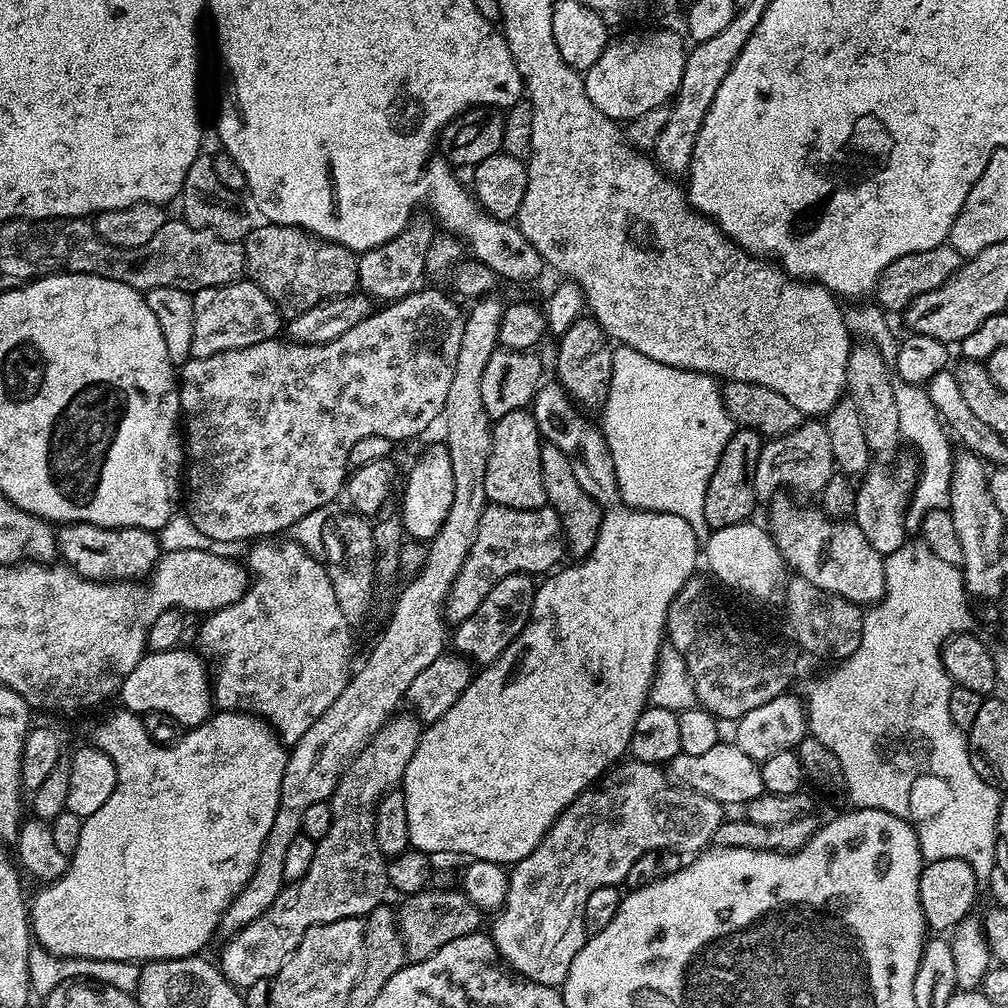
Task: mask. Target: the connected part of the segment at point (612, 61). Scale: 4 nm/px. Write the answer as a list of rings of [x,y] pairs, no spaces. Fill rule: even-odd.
[[[652,28],[649,32],[632,31],[636,30],[625,31],[628,33],[617,40],[616,37],[609,39],[602,50],[602,58],[598,58],[598,62],[594,62],[594,66],[590,66],[588,71],[583,73],[584,89],[590,102],[594,102],[594,106],[598,106],[602,114],[617,122],[636,120],[646,114],[646,110],[665,107],[680,89],[682,70],[686,66],[689,53],[689,49],[684,48],[685,37],[680,37],[672,28]]]

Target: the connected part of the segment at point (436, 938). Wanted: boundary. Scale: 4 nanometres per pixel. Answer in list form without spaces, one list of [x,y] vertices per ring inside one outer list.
[[[455,887],[434,888],[416,892],[413,896],[407,897],[403,901],[404,905],[399,905],[398,908],[400,937],[408,960],[412,962],[430,958],[430,954],[442,950],[446,942],[454,942],[454,938],[462,938],[481,927],[482,910],[474,906],[474,902],[470,902],[463,890],[457,890]]]

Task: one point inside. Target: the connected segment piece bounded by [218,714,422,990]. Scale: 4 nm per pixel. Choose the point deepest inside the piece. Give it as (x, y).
(349, 876)

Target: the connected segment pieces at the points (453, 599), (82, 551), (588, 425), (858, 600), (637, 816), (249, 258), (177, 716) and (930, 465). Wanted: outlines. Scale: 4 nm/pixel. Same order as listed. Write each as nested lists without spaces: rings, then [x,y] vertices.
[[[488,504],[478,518],[478,534],[470,546],[470,554],[466,562],[462,562],[462,570],[458,570],[458,578],[454,578],[448,599],[444,601],[447,623],[455,626],[470,618],[470,614],[482,606],[482,598],[486,598],[486,594],[490,594],[492,587],[502,582],[502,578],[519,572],[551,573],[565,556],[564,521],[561,513],[555,512],[552,506],[514,510],[510,506]]]
[[[61,524],[56,528],[56,546],[63,563],[85,580],[139,581],[147,577],[162,555],[157,533],[144,528],[103,528],[93,524]]]
[[[543,383],[536,392],[530,411],[535,418],[540,435],[549,443],[558,446],[571,459],[571,473],[581,493],[588,496],[591,503],[607,510],[619,503],[614,458],[610,454],[610,446],[606,442],[603,431],[588,420],[581,409],[576,408],[572,398],[559,383]]]
[[[780,494],[767,505],[766,527],[772,533],[772,541],[775,544],[832,544],[832,548],[828,548],[828,560],[824,560],[824,568],[820,568],[814,586],[861,606],[880,601],[886,590],[884,556],[870,546],[859,526],[851,519],[834,520],[818,506],[795,504],[791,499],[795,500],[791,495]]]
[[[628,758],[609,768],[592,787],[584,791],[578,798],[574,798],[574,802],[550,826],[550,830],[544,835],[542,842],[538,842],[538,846],[534,846],[534,850],[530,854],[526,854],[526,858],[522,858],[516,864],[511,865],[510,871],[508,872],[506,902],[500,908],[499,912],[495,913],[493,920],[496,921],[493,922],[492,928],[490,927],[490,935],[496,943],[499,959],[515,975],[525,980],[532,980],[535,984],[550,986],[551,988],[563,985],[566,974],[570,974],[570,962],[574,962],[578,950],[582,950],[586,939],[584,930],[584,907],[586,906],[586,898],[590,898],[590,894],[594,894],[594,890],[598,890],[598,886],[623,885],[626,874],[630,874],[630,866],[634,866],[634,862],[638,858],[642,858],[642,854],[646,854],[647,852],[661,852],[662,850],[670,850],[671,852],[681,854],[687,854],[687,852],[692,852],[688,854],[696,854],[701,850],[707,849],[712,844],[714,830],[718,830],[718,826],[724,823],[726,819],[726,813],[724,812],[726,812],[725,805],[720,804],[714,798],[710,798],[706,794],[698,794],[692,788],[686,788],[683,784],[673,782],[670,779],[669,773],[661,765],[647,764],[641,760]]]
[[[260,222],[257,228],[249,227],[242,243],[247,279],[257,284],[285,317],[297,316],[310,310],[310,306],[318,306],[318,302],[357,291],[360,282],[357,253],[332,240],[321,240],[301,228]]]
[[[186,648],[145,653],[134,670],[123,680],[118,698],[127,711],[145,716],[151,712],[160,712],[174,718],[177,725],[184,728],[199,727],[212,712],[210,672],[207,663],[197,651]]]
[[[896,384],[894,390],[894,402],[898,406],[898,426],[900,435],[905,441],[908,440],[916,447],[920,455],[918,461],[918,475],[916,485],[912,489],[911,499],[936,500],[932,502],[947,501],[952,486],[952,461],[954,459],[954,448],[948,445],[949,433],[940,419],[934,402],[930,402],[927,387],[919,384]]]

